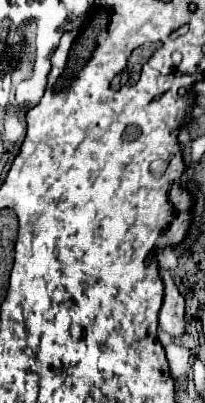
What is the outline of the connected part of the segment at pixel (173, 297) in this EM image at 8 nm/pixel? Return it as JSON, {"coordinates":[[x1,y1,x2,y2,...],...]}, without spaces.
{"coordinates":[[161,272,163,284,165,284,165,298,163,298,163,306,159,312,159,326,171,336,171,338,179,338,185,334,185,300,179,294,173,278,169,272]]}

